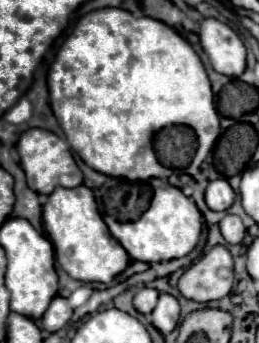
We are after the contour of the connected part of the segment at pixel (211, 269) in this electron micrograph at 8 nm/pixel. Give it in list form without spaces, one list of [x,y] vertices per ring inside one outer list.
[[[225,246],[211,248],[179,278],[179,292],[195,302],[221,300],[233,288],[233,258]]]

